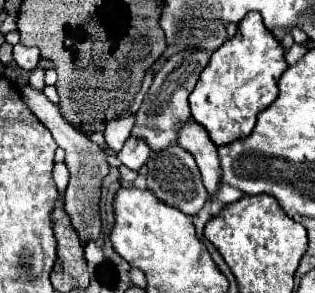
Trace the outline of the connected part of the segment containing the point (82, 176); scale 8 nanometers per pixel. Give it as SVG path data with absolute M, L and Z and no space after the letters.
M24 84L20 88L20 98L24 98L28 108L52 132L52 136L58 142L58 146L66 152L66 166L70 170L70 184L68 184L66 194L64 194L64 210L66 210L66 214L70 218L70 224L76 230L82 246L86 246L90 240L96 240L100 236L100 230L102 230L102 222L100 222L100 194L102 194L102 180L110 172L110 166L106 162L106 152L98 144L90 142L86 138L86 134L76 132L76 128L72 128L72 124L68 124L64 120L64 116L60 114L58 106L54 106L44 96L44 92L34 92L34 88L30 84Z

